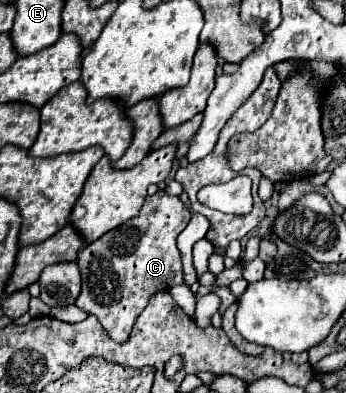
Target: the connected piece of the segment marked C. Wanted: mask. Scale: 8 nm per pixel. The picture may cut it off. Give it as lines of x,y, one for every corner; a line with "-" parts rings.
159,190
145,198
145,204
135,218
103,234
97,242
87,244
79,252
77,264
83,276
83,290
77,298
77,306
87,314
97,316
109,338
115,342
129,340
137,316
153,294
183,284
181,254
175,240
187,226
185,216
187,220
191,218
179,196
169,196
165,190

